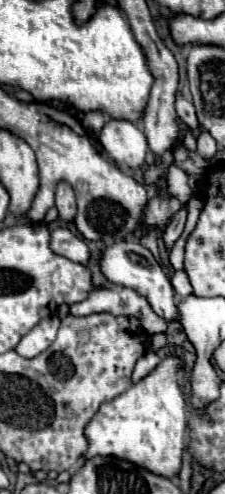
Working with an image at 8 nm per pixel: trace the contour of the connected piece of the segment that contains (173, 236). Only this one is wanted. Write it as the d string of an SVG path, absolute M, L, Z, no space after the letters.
M183 204L183 206L181 206L181 210L173 216L173 222L171 222L171 224L167 226L167 230L165 230L163 240L165 240L167 248L171 248L171 246L173 246L173 242L181 236L183 228L185 228L185 222L187 222L187 206Z

